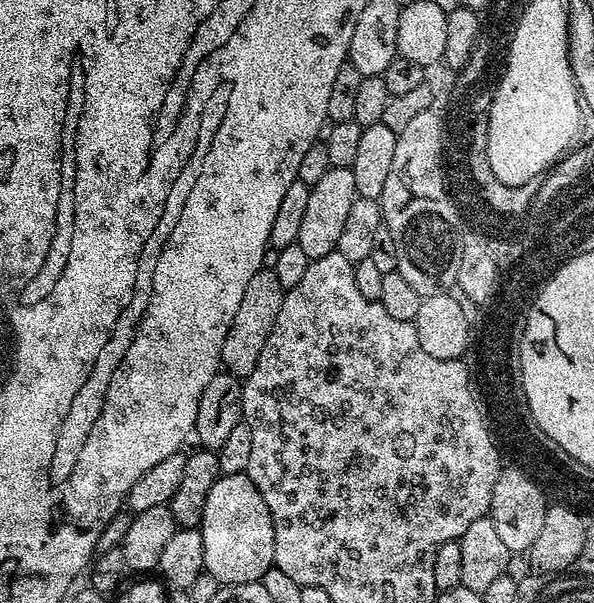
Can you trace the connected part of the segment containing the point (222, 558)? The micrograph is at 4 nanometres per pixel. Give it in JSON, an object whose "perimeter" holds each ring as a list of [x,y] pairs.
{"perimeter":[[[243,473],[222,475],[210,487],[210,495],[206,495],[206,511],[198,526],[202,535],[204,548],[204,567],[207,573],[214,575],[221,585],[237,585],[260,581],[267,569],[274,565],[274,523],[270,511],[266,507],[266,499],[258,495],[258,487]]]}

